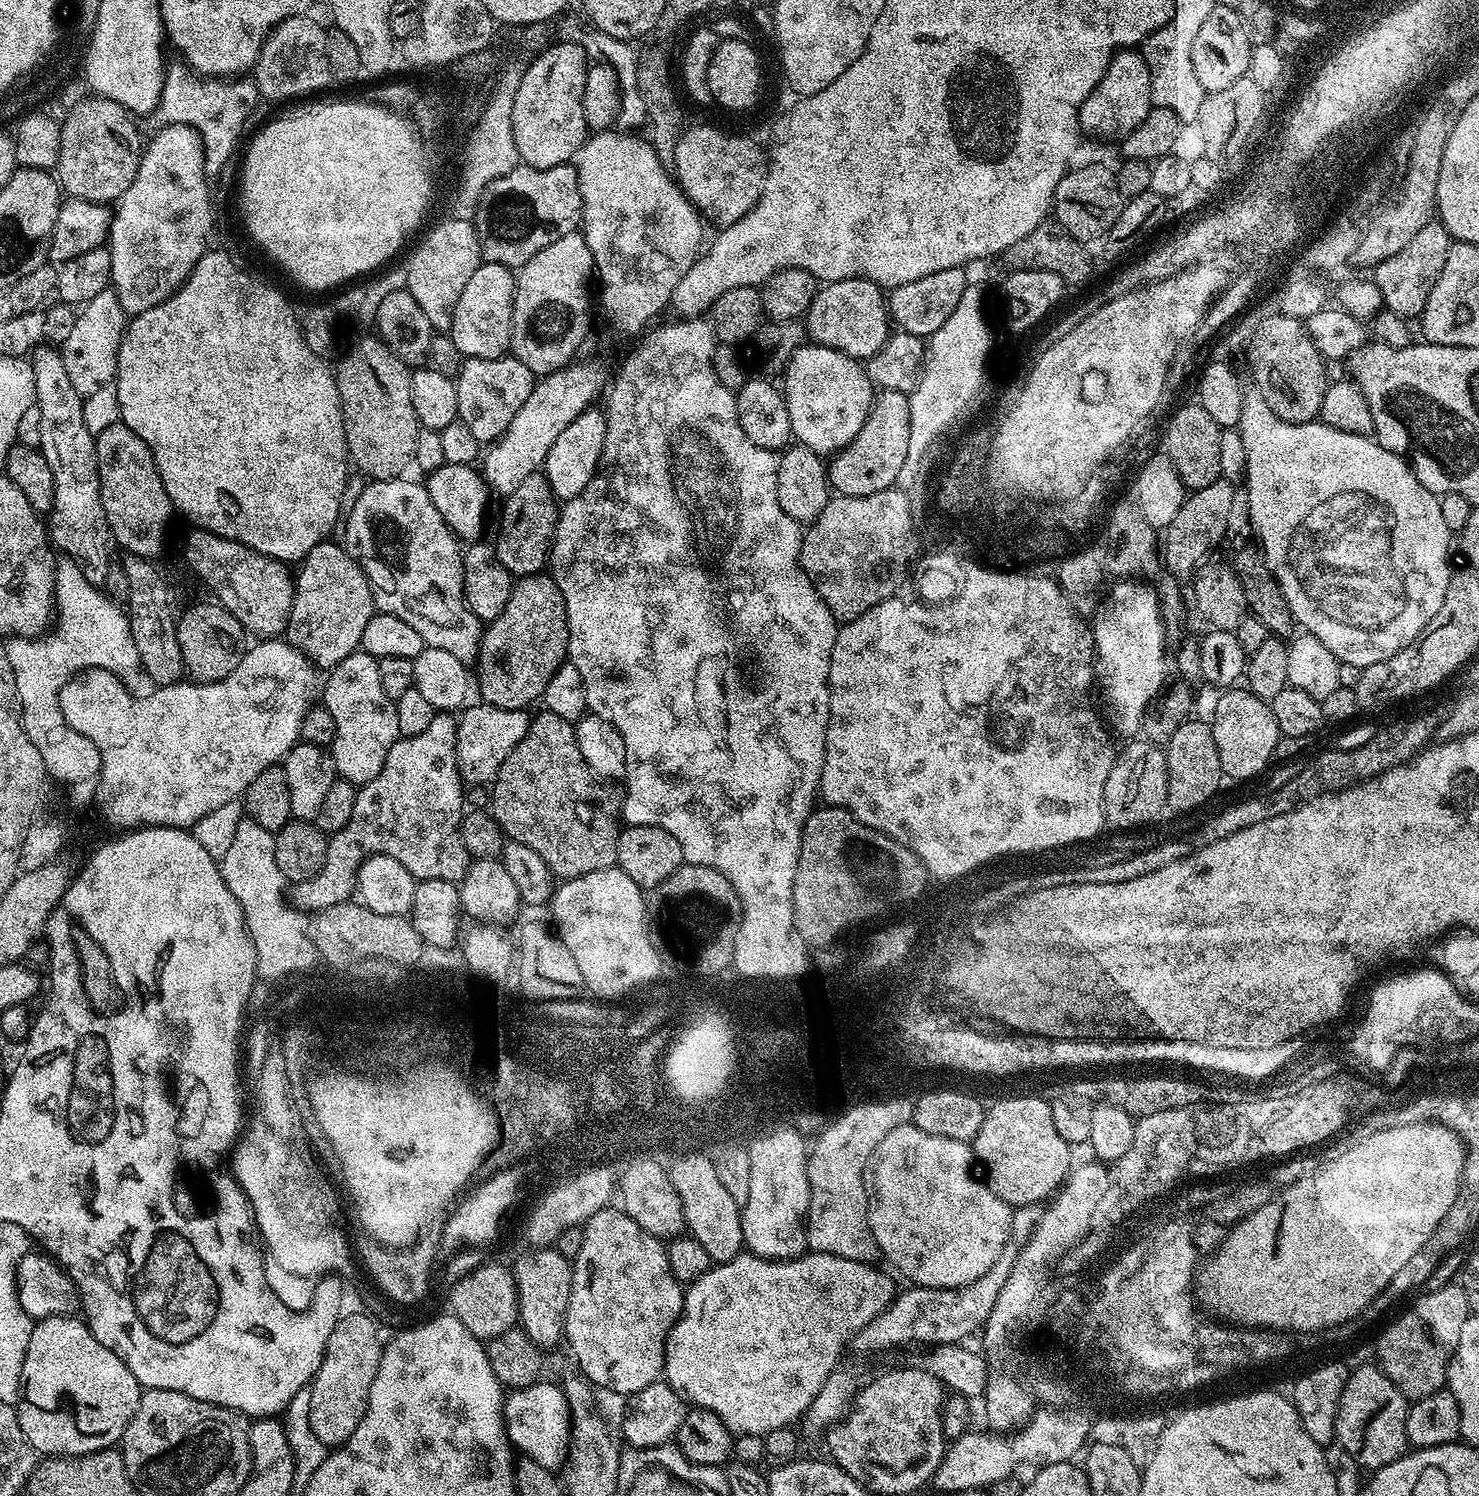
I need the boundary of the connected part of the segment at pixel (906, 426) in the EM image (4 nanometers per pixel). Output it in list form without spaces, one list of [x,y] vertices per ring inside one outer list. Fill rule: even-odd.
[[[881,391],[872,401],[872,408],[868,412],[862,430],[852,439],[851,444],[843,449],[831,461],[828,483],[833,493],[841,496],[865,496],[878,494],[882,490],[896,484],[898,474],[902,470],[902,462],[906,462],[906,450],[910,450],[910,402],[903,392]]]

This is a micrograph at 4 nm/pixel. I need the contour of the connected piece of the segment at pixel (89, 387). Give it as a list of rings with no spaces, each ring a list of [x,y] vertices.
[[[111,287],[90,298],[79,309],[70,336],[58,348],[66,374],[70,374],[70,382],[79,396],[90,396],[115,381],[120,361],[120,341],[124,339],[129,319],[129,313],[124,311]]]

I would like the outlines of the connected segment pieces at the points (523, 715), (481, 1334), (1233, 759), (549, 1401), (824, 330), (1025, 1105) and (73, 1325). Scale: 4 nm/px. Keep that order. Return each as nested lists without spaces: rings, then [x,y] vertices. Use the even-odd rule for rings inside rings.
[[[476,702],[473,708],[471,706],[463,709],[464,717],[458,720],[454,728],[454,739],[456,741],[456,763],[460,769],[461,777],[465,781],[468,780],[472,784],[484,784],[495,780],[497,774],[500,773],[502,762],[506,762],[506,758],[518,746],[518,742],[522,742],[522,738],[528,732],[530,723],[529,713],[522,708],[506,709],[495,708],[483,702]]]
[[[481,1262],[472,1272],[453,1283],[454,1294],[449,1301],[455,1301],[456,1310],[462,1314],[460,1321],[474,1338],[487,1342],[498,1338],[498,1334],[506,1334],[506,1330],[517,1327],[520,1319],[518,1310],[518,1290],[513,1269],[504,1264],[487,1264]]]
[[[1232,686],[1219,693],[1216,713],[1210,717],[1214,744],[1220,749],[1218,756],[1225,756],[1226,767],[1233,774],[1247,774],[1263,769],[1264,760],[1276,752],[1282,729],[1272,712],[1271,703],[1258,698],[1244,686]]]
[[[537,1382],[525,1388],[511,1389],[504,1397],[504,1423],[508,1440],[521,1454],[551,1471],[565,1465],[572,1433],[572,1415],[559,1383]]]
[[[842,279],[829,281],[821,287],[820,292],[816,294],[804,318],[809,339],[813,343],[838,349],[859,360],[867,360],[883,349],[890,335],[890,314],[885,293],[879,285],[868,279]],[[828,312],[836,315],[836,321],[828,317]]]
[[[1008,1094],[1005,1097],[1005,1100],[998,1101],[993,1108],[989,1107],[985,1111],[982,1126],[975,1140],[971,1141],[970,1147],[975,1159],[979,1163],[980,1160],[984,1163],[984,1168],[988,1171],[986,1183],[999,1200],[1013,1206],[1040,1204],[1047,1201],[1067,1181],[1070,1171],[1070,1163],[1068,1164],[1070,1145],[1064,1141],[1062,1134],[1058,1134],[1057,1128],[1054,1127],[1052,1105],[1043,1095]]]
[[[51,1316],[39,1321],[30,1334],[26,1358],[20,1375],[23,1402],[15,1405],[22,1434],[37,1453],[48,1458],[85,1456],[103,1448],[119,1445],[124,1431],[140,1405],[142,1385],[130,1374],[126,1362],[114,1350],[102,1346],[83,1319],[71,1316]]]

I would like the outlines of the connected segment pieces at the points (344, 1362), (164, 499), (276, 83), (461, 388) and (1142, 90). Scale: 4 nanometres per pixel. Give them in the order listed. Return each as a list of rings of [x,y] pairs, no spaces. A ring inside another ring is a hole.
[[[345,1311],[340,1321],[330,1330],[330,1342],[310,1383],[306,1396],[310,1429],[327,1446],[345,1444],[354,1434],[370,1398],[370,1386],[374,1386],[374,1374],[378,1374],[378,1362],[382,1351],[382,1339],[376,1333],[377,1321],[367,1312]]]
[[[123,422],[106,427],[95,437],[102,506],[106,510],[108,531],[112,533],[113,541],[136,556],[158,555],[164,548],[164,535],[168,532],[174,505],[164,488],[160,471],[156,469],[152,449]]]
[[[311,15],[291,16],[272,29],[264,39],[262,50],[256,59],[254,79],[261,97],[268,100],[292,100],[295,96],[308,96],[311,92],[320,92],[328,83],[333,83],[334,73],[330,66],[330,58],[326,58],[326,38],[329,29],[323,28]]]
[[[474,356],[465,359],[454,377],[459,419],[468,424],[473,421],[473,416],[484,416],[484,428],[480,428],[480,432],[502,432],[506,421],[500,417],[500,412],[512,412],[512,404],[521,404],[520,396],[524,396],[524,392],[532,392],[528,389],[528,380],[524,380],[530,372],[515,358],[483,360]],[[496,376],[500,376],[500,380],[496,380]]]
[[[1121,50],[1112,57],[1104,77],[1094,86],[1091,94],[1080,103],[1078,119],[1080,132],[1089,132],[1092,136],[1117,136],[1123,138],[1131,134],[1153,110],[1152,95],[1150,94],[1150,66],[1144,61],[1143,55],[1136,50]]]

